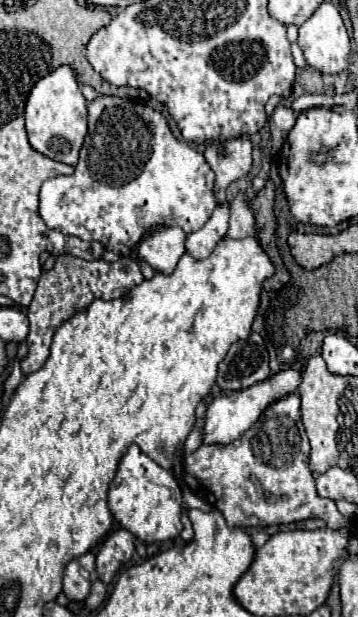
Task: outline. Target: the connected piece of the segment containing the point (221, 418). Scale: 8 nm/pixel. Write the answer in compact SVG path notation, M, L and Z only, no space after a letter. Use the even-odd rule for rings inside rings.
M289 365L289 367L283 367L281 371L273 373L271 377L267 377L261 383L253 383L253 387L249 387L249 389L227 393L219 399L213 399L213 403L207 407L207 413L205 413L203 443L227 445L233 439L237 439L243 431L247 431L259 419L259 415L265 411L265 407L269 407L277 399L283 399L285 395L297 393L297 389L301 385L301 371L303 371L303 365L301 365L301 369Z

